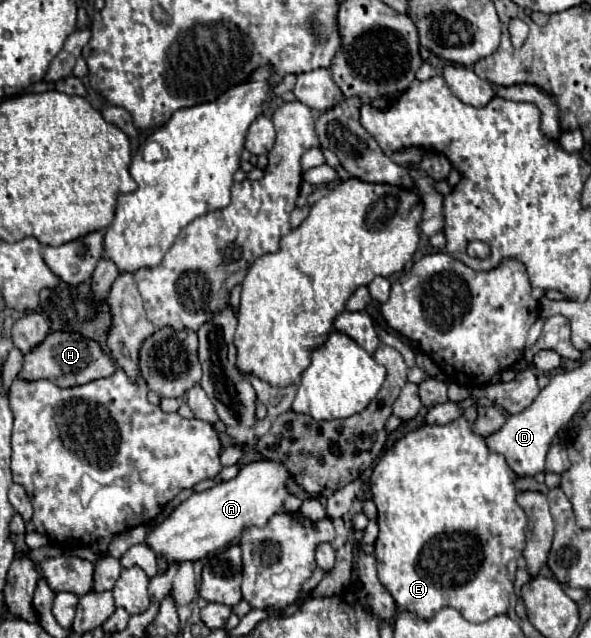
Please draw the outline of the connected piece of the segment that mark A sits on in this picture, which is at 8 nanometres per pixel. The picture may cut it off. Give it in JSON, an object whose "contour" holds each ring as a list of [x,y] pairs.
{"contour":[[[254,461],[248,463],[240,469],[240,473],[224,483],[214,485],[208,491],[202,493],[194,493],[190,499],[186,499],[182,505],[176,507],[176,511],[172,511],[172,515],[168,519],[164,519],[160,525],[156,525],[148,535],[146,535],[146,543],[160,555],[164,555],[168,561],[174,563],[182,563],[182,561],[196,561],[202,559],[208,553],[214,553],[218,549],[228,547],[236,537],[240,537],[240,533],[248,527],[264,527],[272,515],[276,515],[282,507],[284,501],[288,497],[288,479],[290,479],[290,471],[286,471],[284,463],[278,461]]]}

